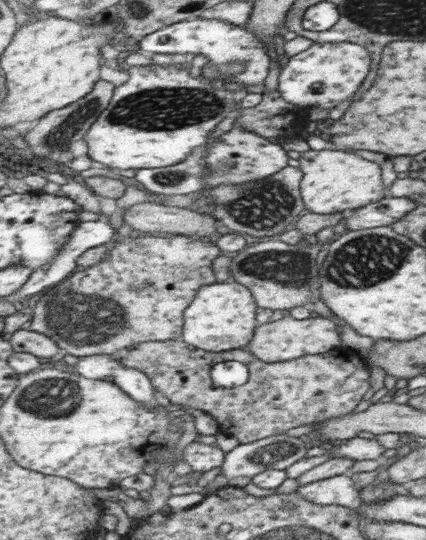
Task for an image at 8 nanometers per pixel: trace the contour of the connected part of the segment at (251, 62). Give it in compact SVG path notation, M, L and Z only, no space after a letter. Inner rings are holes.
M200 17L190 21L180 21L174 25L160 28L152 35L146 35L140 40L141 49L154 54L188 54L203 55L207 57L208 63L201 73L209 79L221 79L220 65L232 65L232 63L242 63L246 77L250 83L263 84L264 79L268 77L268 67L270 67L270 57L268 57L266 45L262 43L260 37L256 37L252 31L248 30L246 25L234 25L228 21L220 19L202 19Z

